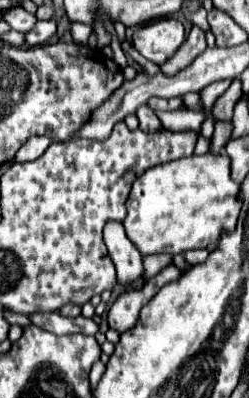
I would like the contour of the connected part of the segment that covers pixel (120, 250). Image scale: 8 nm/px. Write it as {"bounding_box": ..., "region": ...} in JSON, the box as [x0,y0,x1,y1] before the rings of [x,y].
{"bounding_box":[103,223,145,285],"region":[[[107,223],[103,229],[103,241],[115,263],[117,283],[131,285],[135,281],[141,281],[145,275],[143,255],[137,251],[137,247],[133,247],[133,243],[129,243],[129,237],[125,235],[123,225]]]}

